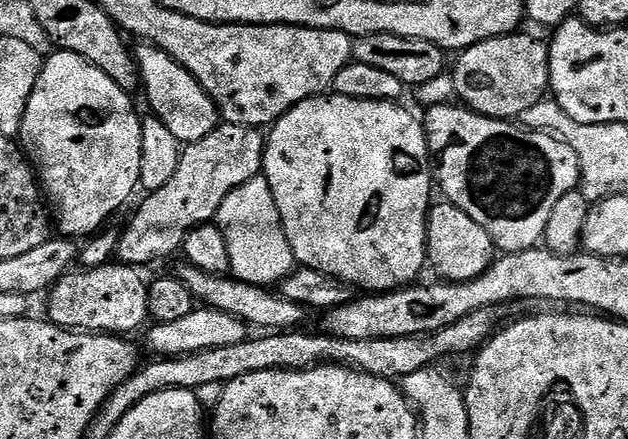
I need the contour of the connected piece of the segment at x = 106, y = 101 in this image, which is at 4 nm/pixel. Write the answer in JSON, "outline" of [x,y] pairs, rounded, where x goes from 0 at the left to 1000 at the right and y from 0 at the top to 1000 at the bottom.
{"outline":[[[104,112],[84,118],[72,137],[67,171],[54,189],[54,216],[41,235],[29,321],[57,390],[88,519],[94,528],[97,522],[104,542],[140,544],[159,531],[209,453],[210,437],[218,437],[226,390],[226,267],[217,260],[204,221],[209,221],[205,205],[188,198],[169,162],[156,162],[150,144]]]}

